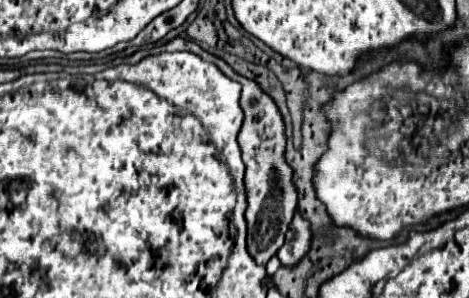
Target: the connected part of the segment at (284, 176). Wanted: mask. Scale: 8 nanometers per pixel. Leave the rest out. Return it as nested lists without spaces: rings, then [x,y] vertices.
[[[174,38],[168,44],[153,47],[149,51],[141,49],[128,57],[118,57],[117,65],[136,64],[148,55],[178,51],[194,52],[200,58],[206,58],[208,62],[216,64],[228,78],[242,84],[240,106],[244,110],[244,124],[238,134],[238,144],[242,150],[242,160],[246,164],[244,182],[246,182],[246,192],[248,192],[248,210],[246,210],[248,252],[258,264],[266,264],[276,254],[276,250],[284,244],[288,226],[292,222],[292,214],[296,212],[296,186],[292,182],[292,168],[286,162],[286,128],[284,128],[282,114],[280,114],[276,102],[272,102],[272,98],[268,98],[268,94],[264,94],[256,82],[236,74],[222,58],[216,58],[216,56],[204,52],[200,46],[186,42],[184,38]]]

